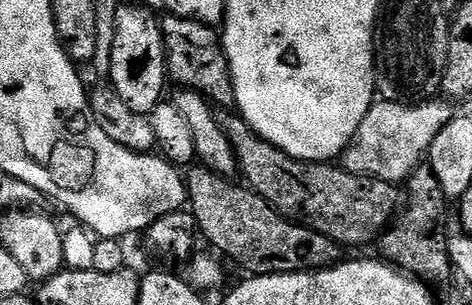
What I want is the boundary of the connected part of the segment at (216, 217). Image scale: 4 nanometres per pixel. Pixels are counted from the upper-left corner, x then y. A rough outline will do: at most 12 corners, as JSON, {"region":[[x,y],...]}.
{"region":[[201,166],[197,231],[252,276],[340,265],[340,243]]}

